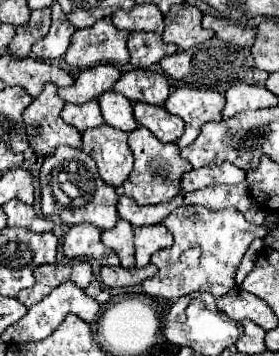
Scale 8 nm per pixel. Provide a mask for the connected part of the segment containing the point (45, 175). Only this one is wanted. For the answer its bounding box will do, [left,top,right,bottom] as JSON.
[40,146,118,230]

